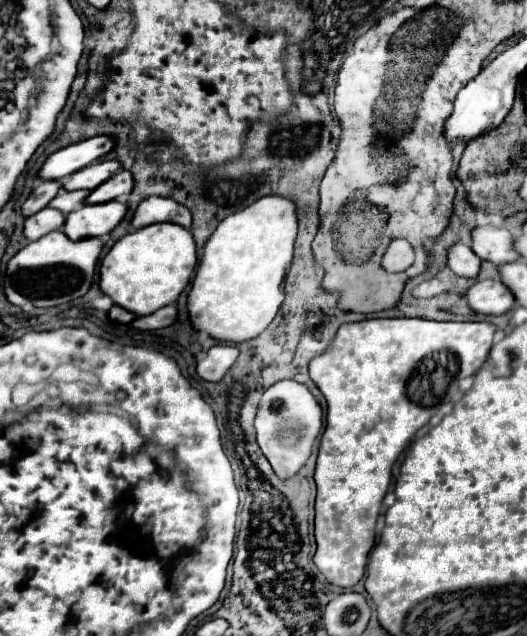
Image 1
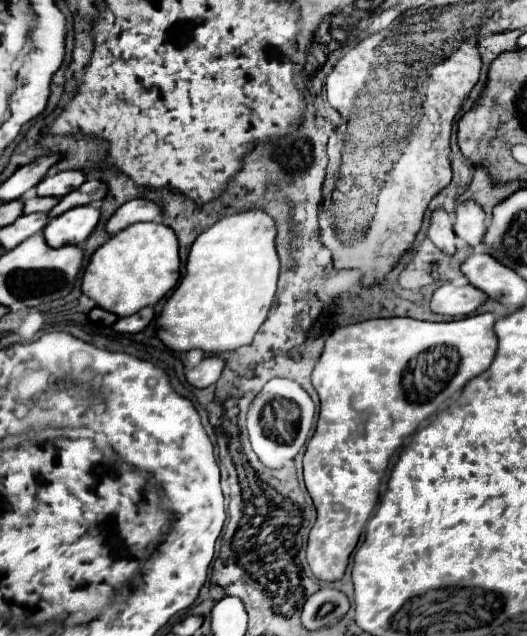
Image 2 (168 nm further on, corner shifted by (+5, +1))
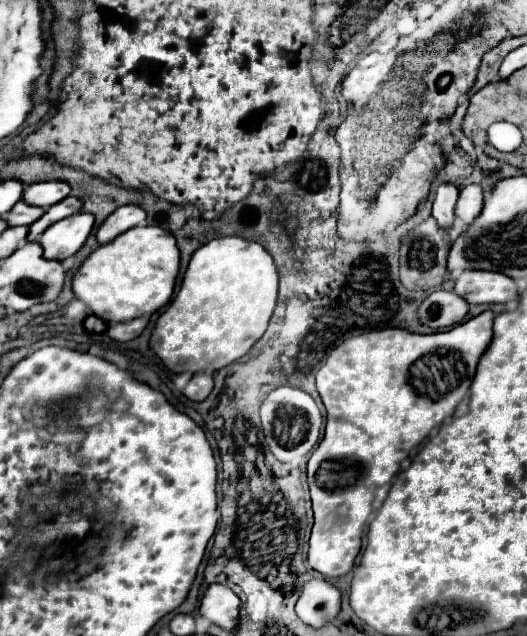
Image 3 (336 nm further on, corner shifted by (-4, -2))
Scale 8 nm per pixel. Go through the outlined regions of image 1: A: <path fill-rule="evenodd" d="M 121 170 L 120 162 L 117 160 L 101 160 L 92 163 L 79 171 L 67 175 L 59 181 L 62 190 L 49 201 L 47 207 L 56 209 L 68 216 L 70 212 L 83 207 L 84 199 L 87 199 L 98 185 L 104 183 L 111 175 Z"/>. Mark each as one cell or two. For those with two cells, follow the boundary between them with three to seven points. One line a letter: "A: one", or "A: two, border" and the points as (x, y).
A: two, border (62, 188), (68, 191), (76, 189), (91, 191)

